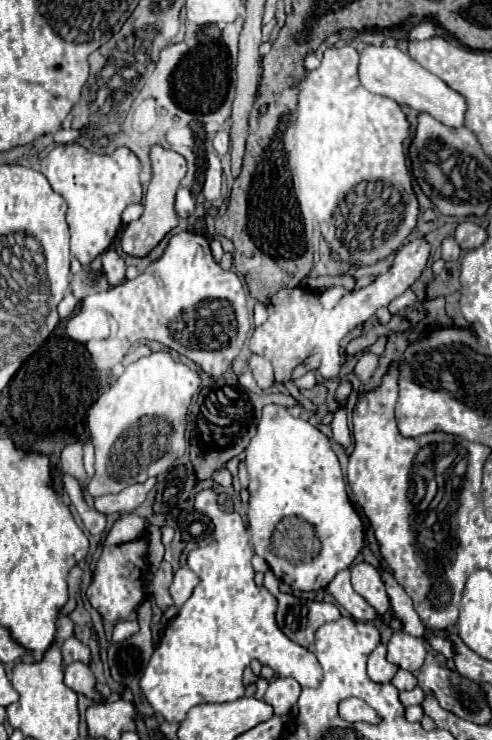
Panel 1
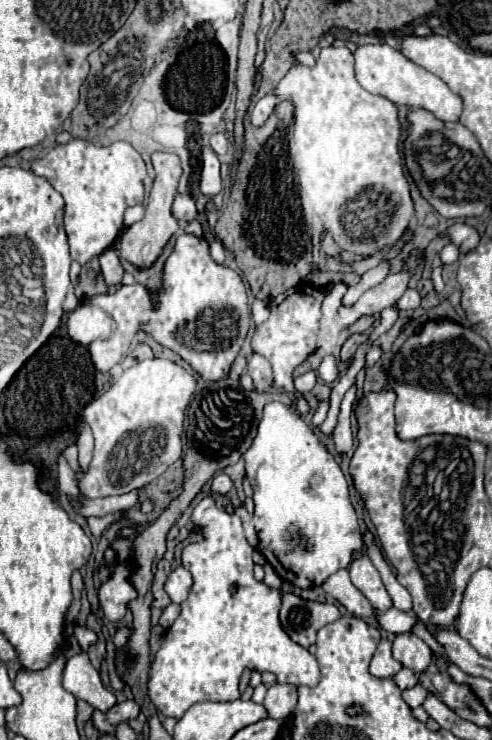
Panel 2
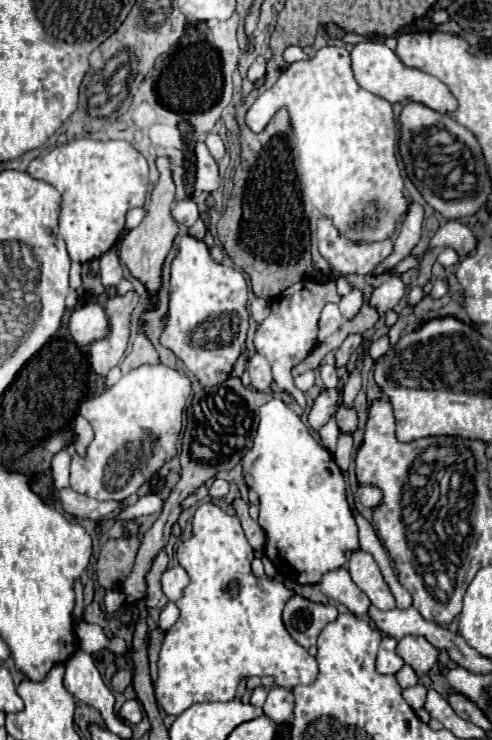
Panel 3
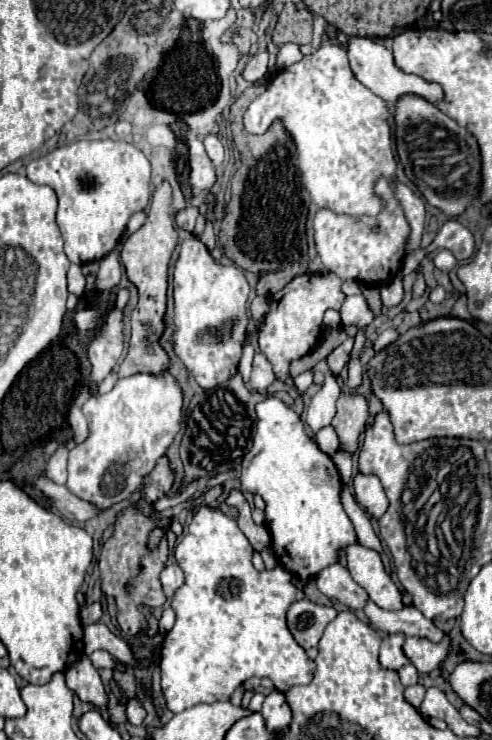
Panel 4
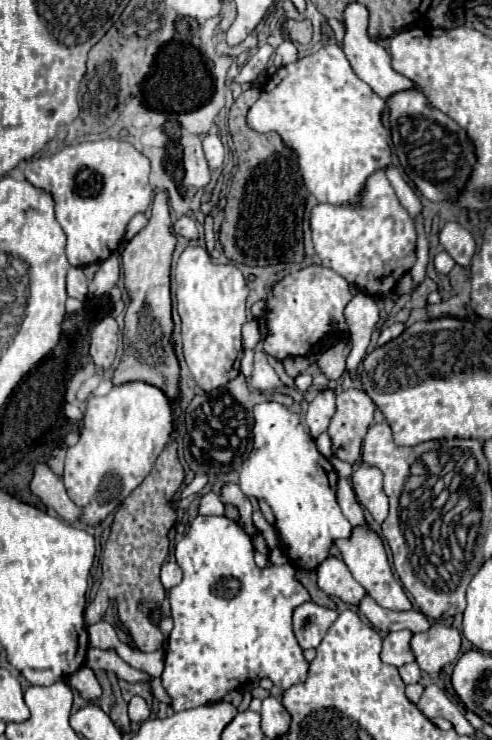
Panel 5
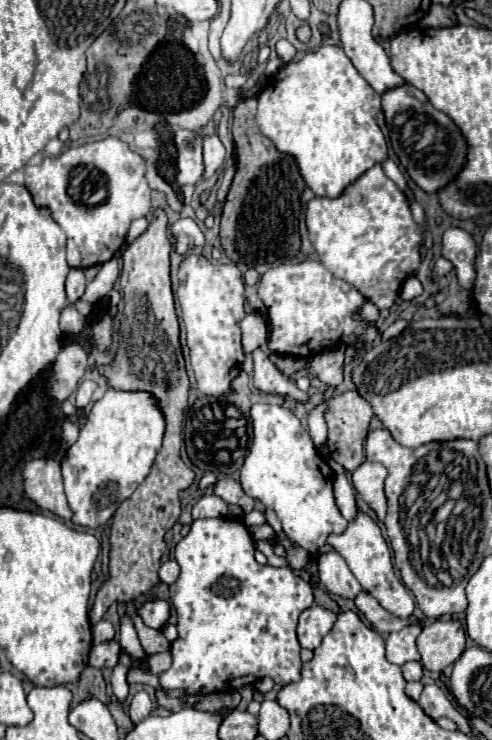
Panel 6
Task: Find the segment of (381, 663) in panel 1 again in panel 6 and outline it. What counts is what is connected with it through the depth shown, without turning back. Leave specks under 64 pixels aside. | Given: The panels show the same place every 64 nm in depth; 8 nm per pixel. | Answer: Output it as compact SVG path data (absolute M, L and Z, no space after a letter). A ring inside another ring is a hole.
M412 624L402 628L400 632L392 632L386 638L386 660L392 664L406 664L410 660L420 660L420 654L416 650L416 636L420 634L420 626Z

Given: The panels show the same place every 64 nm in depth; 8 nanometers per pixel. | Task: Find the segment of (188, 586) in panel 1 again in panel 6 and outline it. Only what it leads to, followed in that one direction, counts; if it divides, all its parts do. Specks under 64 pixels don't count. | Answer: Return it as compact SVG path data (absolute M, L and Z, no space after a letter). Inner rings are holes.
M166 560L160 568L160 580L170 586L178 580L178 576L180 576L180 566L176 564L176 560Z

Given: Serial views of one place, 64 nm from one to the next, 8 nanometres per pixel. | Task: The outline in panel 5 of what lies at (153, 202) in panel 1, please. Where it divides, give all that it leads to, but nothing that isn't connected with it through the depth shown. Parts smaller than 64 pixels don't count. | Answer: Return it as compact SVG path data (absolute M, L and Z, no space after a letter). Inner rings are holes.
M156 192L152 214L148 224L126 244L122 252L124 284L130 294L130 306L126 310L124 328L124 356L114 370L112 382L124 384L132 380L144 380L162 388L168 396L178 396L178 360L170 344L172 316L170 316L170 260L176 246L176 236L172 232L168 192Z

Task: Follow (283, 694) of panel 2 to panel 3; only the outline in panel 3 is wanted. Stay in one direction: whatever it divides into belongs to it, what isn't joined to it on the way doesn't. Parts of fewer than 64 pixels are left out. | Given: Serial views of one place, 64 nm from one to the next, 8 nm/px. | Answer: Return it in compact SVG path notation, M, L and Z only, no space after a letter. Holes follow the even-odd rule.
M274 686L268 690L268 698L266 704L262 706L264 714L274 720L276 724L284 724L292 718L292 710L294 710L294 694L290 688L280 688Z

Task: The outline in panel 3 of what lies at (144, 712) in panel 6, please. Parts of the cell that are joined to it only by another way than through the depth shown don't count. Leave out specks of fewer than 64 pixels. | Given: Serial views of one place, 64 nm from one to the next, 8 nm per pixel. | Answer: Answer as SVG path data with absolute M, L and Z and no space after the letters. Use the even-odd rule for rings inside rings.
M126 700L124 706L120 708L118 716L120 716L124 722L138 722L140 716L142 716L142 708L140 708L138 700Z

